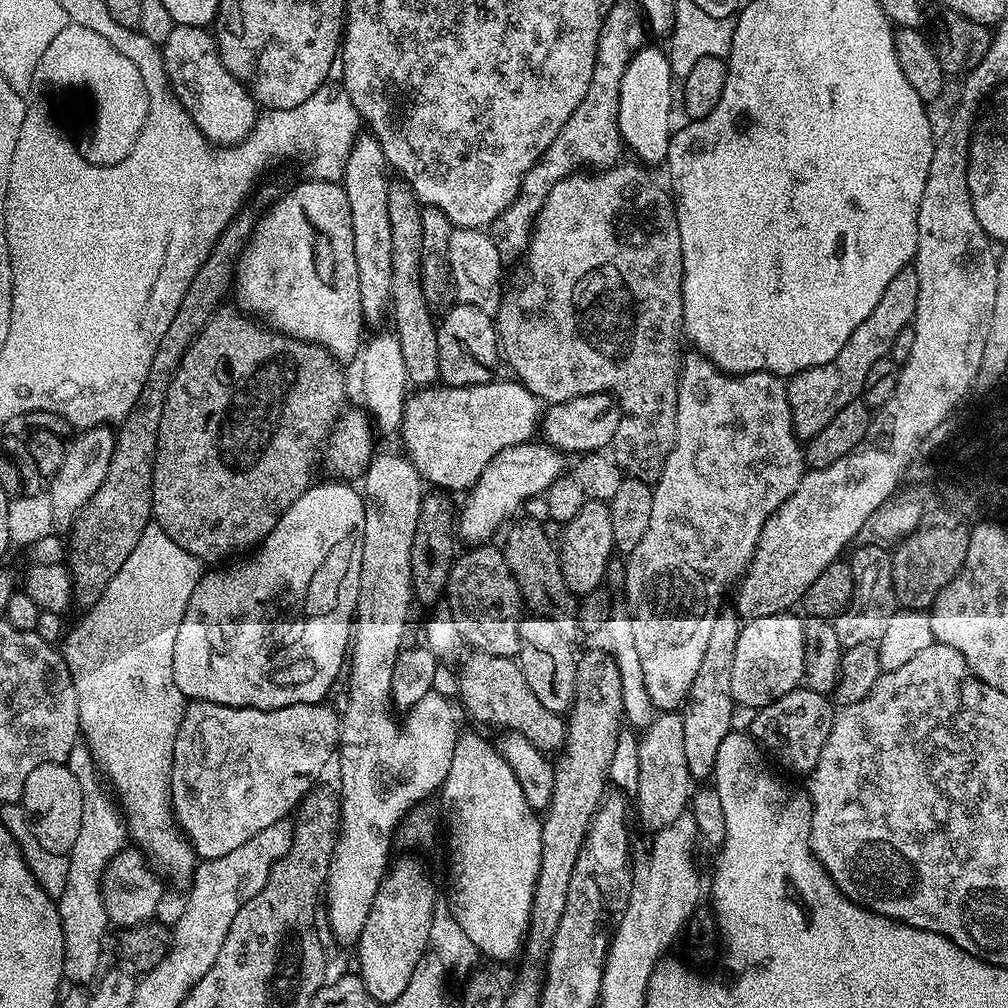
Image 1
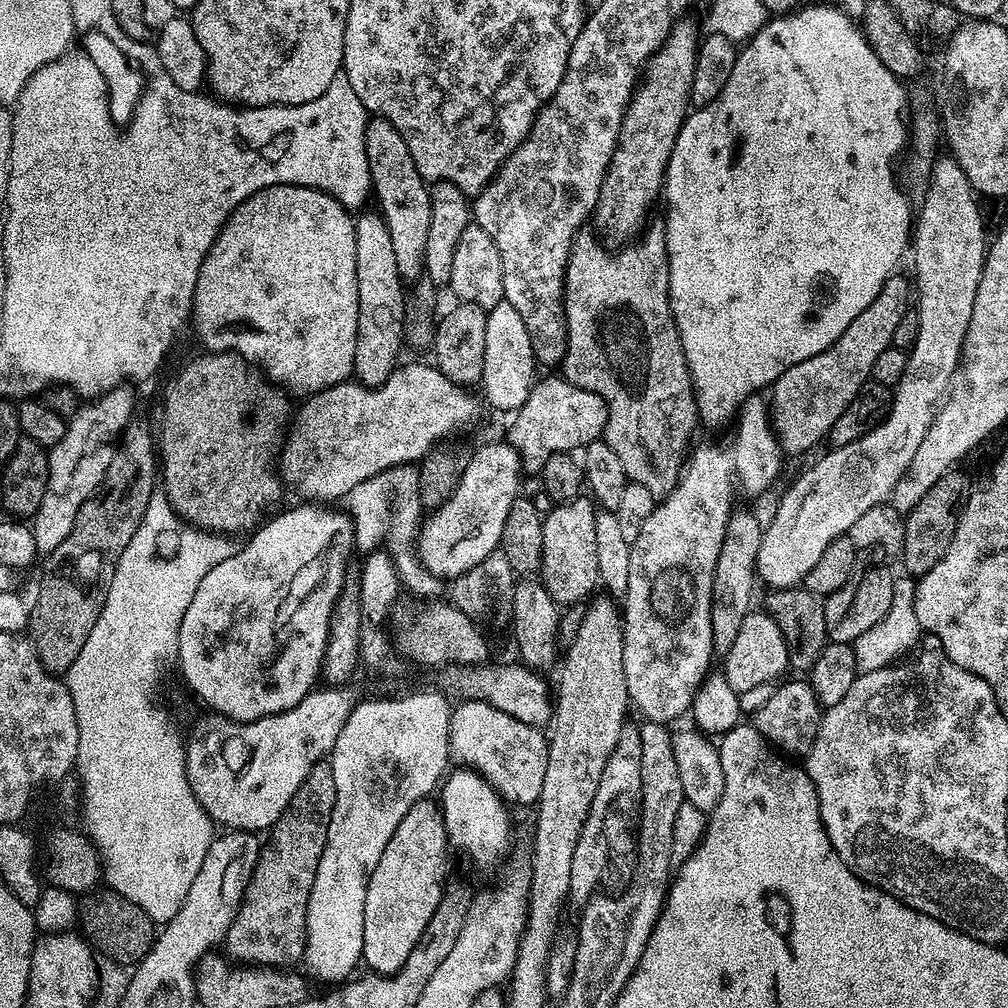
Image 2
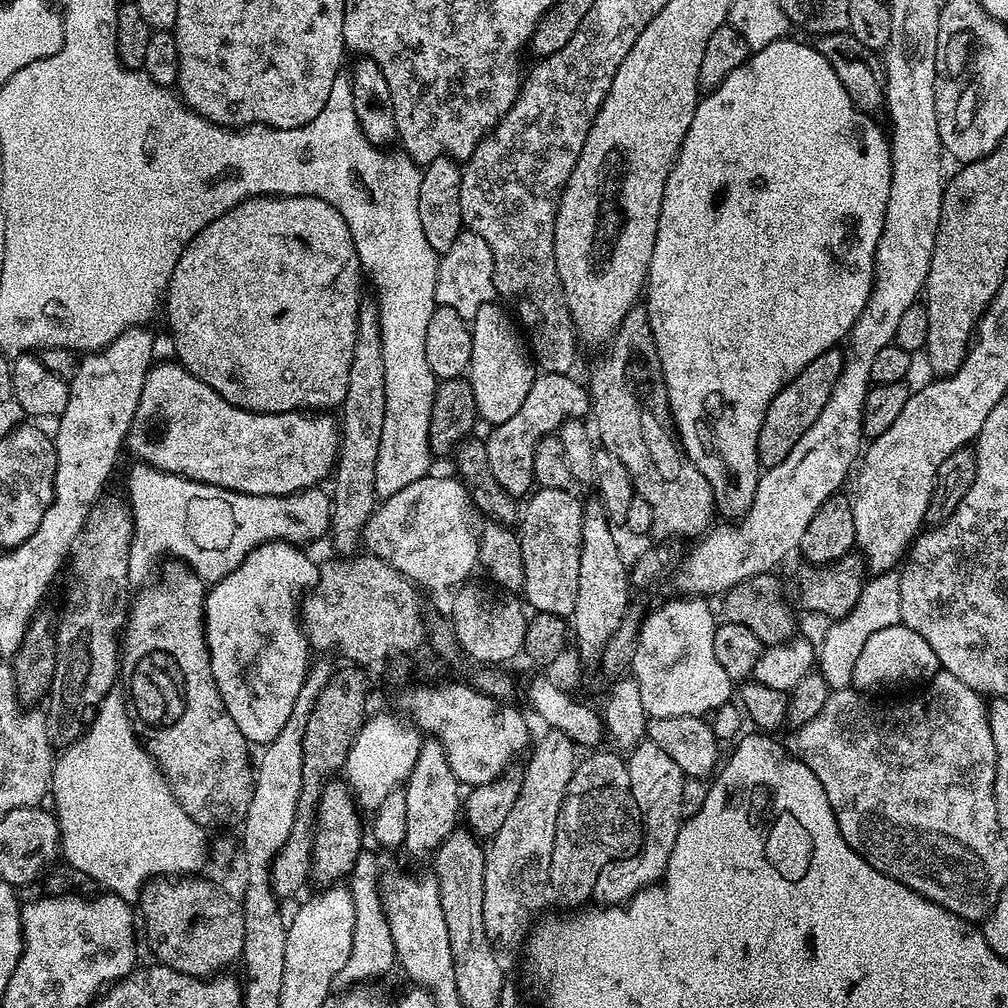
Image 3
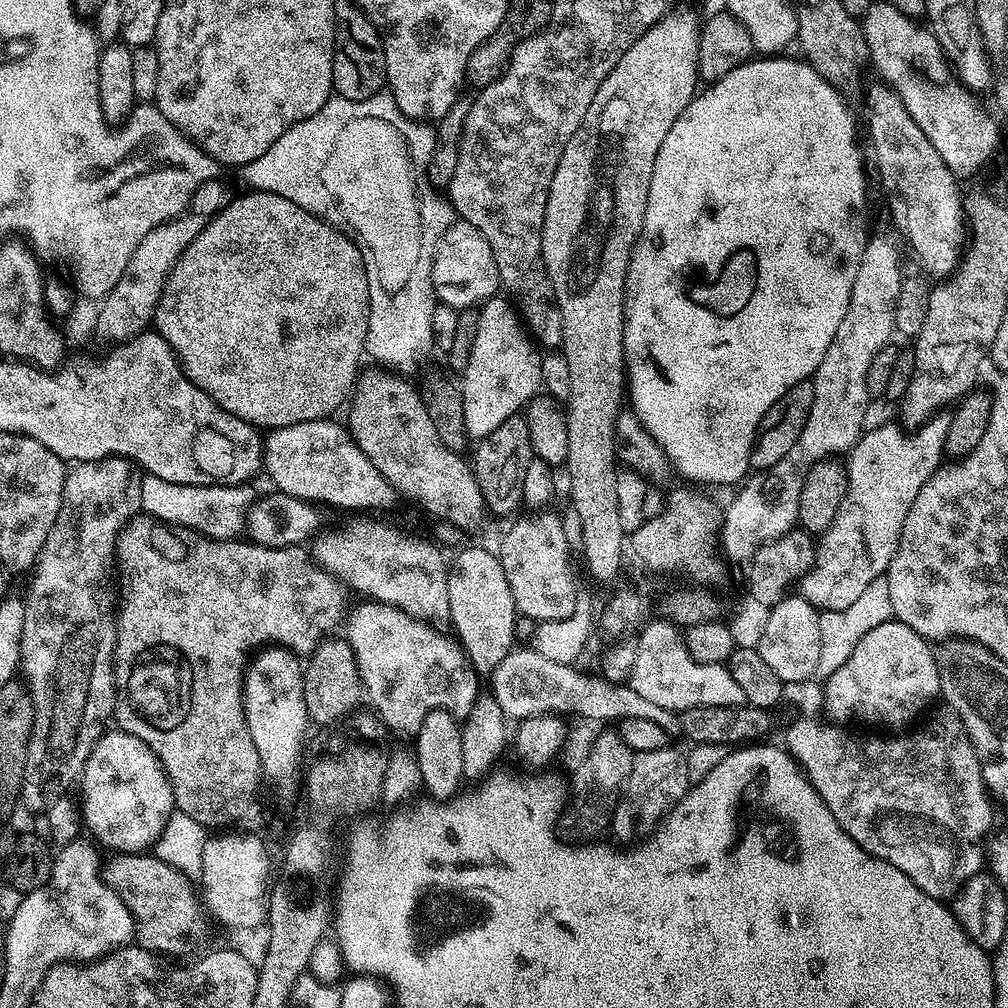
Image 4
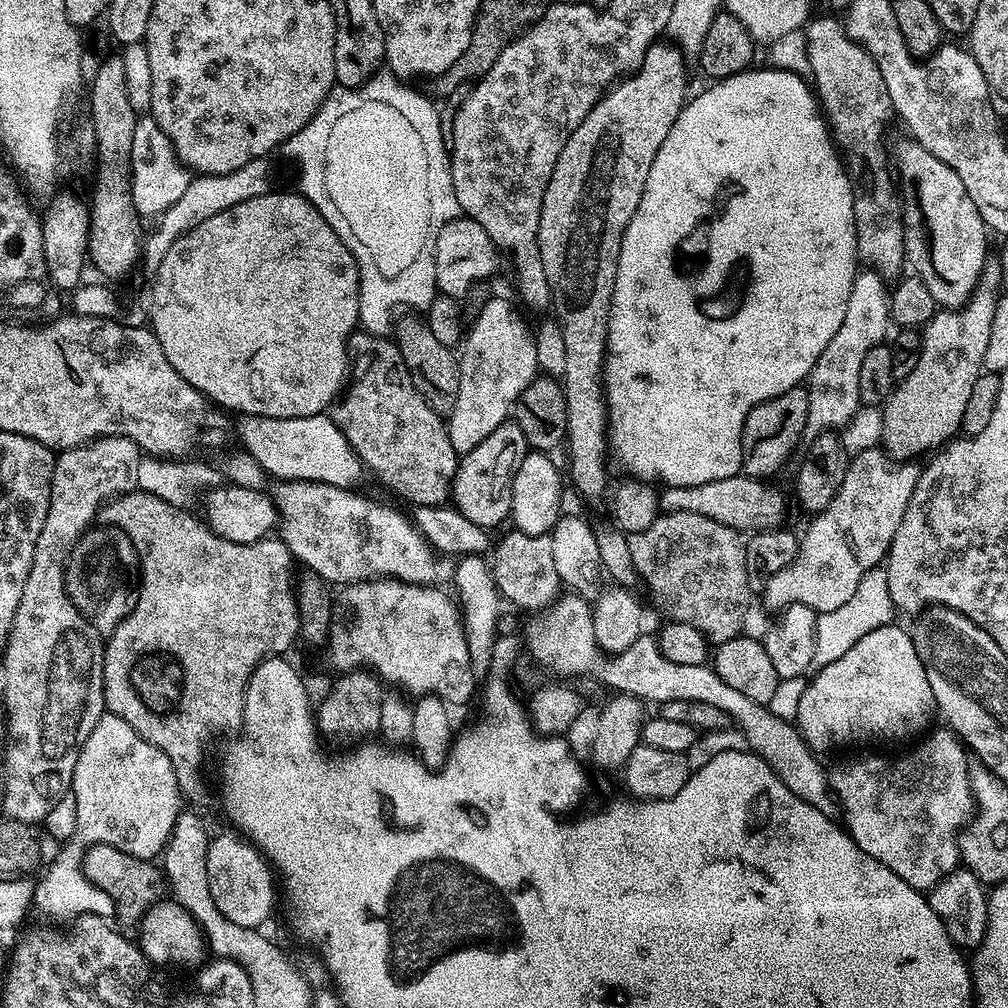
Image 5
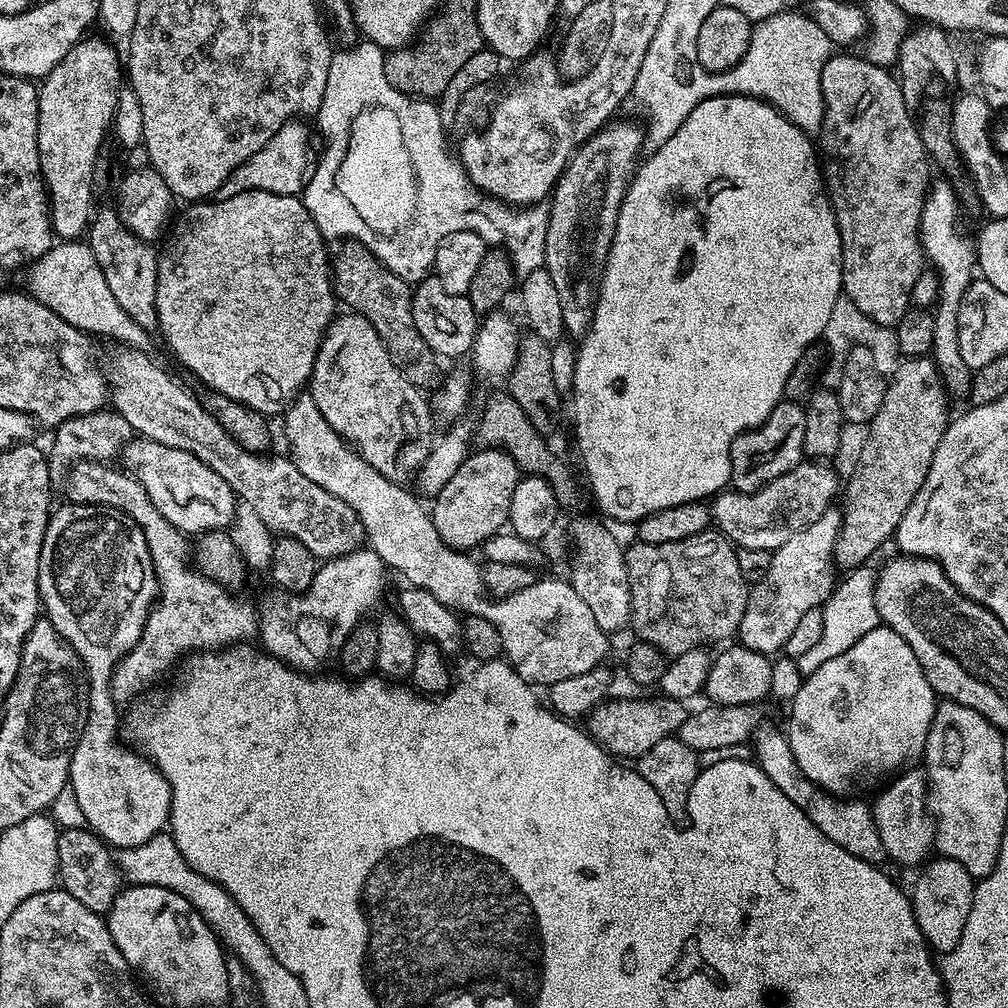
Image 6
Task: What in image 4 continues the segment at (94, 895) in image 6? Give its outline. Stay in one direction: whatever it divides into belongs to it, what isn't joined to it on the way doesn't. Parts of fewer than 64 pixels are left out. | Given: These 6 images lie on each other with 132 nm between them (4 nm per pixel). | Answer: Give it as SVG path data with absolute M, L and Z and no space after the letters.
M150 852L118 854L114 858L109 865L108 863L105 865L102 875L107 884L122 898L122 902L135 920L134 940L137 947L166 958L176 958L172 956L189 957L186 955L207 938L208 922L210 923L193 881L184 876L176 867L162 862Z

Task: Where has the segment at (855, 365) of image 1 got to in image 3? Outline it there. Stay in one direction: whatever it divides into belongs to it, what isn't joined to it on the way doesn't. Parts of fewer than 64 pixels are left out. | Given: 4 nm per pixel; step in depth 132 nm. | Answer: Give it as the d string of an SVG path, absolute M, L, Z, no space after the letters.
M834 347L829 352L818 354L810 366L806 366L796 377L788 383L770 402L766 410L766 418L762 418L762 430L758 430L758 458L760 459L761 469L773 468L794 450L798 438L814 426L814 418L822 414L822 406L830 398L834 390L834 382L838 382L838 374L842 374L844 369L845 353L839 347Z

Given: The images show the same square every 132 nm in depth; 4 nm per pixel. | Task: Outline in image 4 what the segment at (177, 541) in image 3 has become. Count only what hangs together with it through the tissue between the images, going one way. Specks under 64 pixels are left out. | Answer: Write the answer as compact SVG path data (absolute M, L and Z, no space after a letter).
M145 475L142 486L141 509L163 524L177 528L192 528L213 540L233 540L243 533L246 515L254 502L250 488L239 485L171 484L157 476Z

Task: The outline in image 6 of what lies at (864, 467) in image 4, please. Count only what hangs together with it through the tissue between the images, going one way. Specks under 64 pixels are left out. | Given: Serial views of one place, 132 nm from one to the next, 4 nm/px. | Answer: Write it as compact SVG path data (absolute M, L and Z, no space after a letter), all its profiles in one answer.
M831 506L817 521L810 522L772 552L770 570L751 585L746 610L740 616L738 636L744 639L741 640L743 647L765 654L779 653L806 610L820 608L828 599L838 576L834 567L834 546L841 515L839 507Z

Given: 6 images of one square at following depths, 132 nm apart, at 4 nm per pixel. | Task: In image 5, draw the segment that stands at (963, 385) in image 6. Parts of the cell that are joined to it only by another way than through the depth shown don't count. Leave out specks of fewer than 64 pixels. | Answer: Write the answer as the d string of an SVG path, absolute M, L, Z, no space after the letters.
M911 143L910 148L904 149L900 154L900 162L898 166L896 165L896 172L898 175L898 184L900 187L900 197L901 197L901 216L903 218L903 252L904 260L907 269L913 274L921 278L924 282L924 286L929 290L930 295L934 302L941 309L944 310L955 310L964 307L967 304L969 298L972 297L973 292L976 291L978 283L980 281L980 274L984 268L986 262L986 252L988 250L988 229L982 222L981 215L978 214L978 208L971 201L970 196L966 191L966 186L962 183L962 178L958 177L958 174L954 170L950 169L950 166L946 162L941 162L934 156L926 151L925 148L918 143Z

